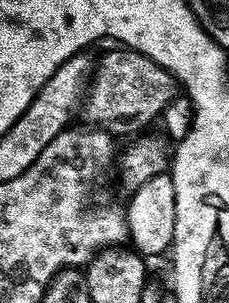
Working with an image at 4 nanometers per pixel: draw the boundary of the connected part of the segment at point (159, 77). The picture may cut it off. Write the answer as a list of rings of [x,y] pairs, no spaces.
[[[120,47],[118,49],[119,52],[107,52],[104,54],[103,57],[100,58],[100,60],[97,60],[97,63],[94,65],[90,81],[87,86],[87,90],[85,93],[85,99],[81,105],[81,116],[84,116],[86,123],[88,125],[94,126],[96,128],[101,128],[105,132],[109,132],[114,134],[116,137],[122,138],[123,135],[126,134],[126,132],[135,132],[138,133],[140,130],[138,128],[143,128],[146,126],[146,124],[151,124],[160,119],[163,115],[163,111],[165,110],[165,106],[169,106],[169,102],[171,99],[173,99],[174,96],[177,95],[177,81],[174,76],[171,75],[171,73],[167,72],[164,68],[161,66],[157,66],[157,62],[153,62],[149,58],[145,58],[142,56],[139,52],[132,52],[131,49]]]

